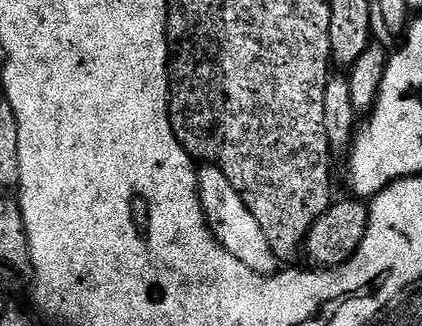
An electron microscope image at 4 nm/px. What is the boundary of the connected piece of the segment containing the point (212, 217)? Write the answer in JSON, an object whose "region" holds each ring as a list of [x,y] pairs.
{"region":[[[203,165],[198,170],[198,195],[202,204],[202,211],[206,217],[206,222],[213,229],[214,237],[240,264],[248,264],[261,274],[277,274],[280,270],[278,258],[272,252],[272,244],[268,244],[268,236],[260,229],[260,223],[257,222],[256,216],[248,212],[248,204],[240,200],[240,192],[232,188],[232,183],[228,181],[228,176],[220,172],[218,166]]]}

